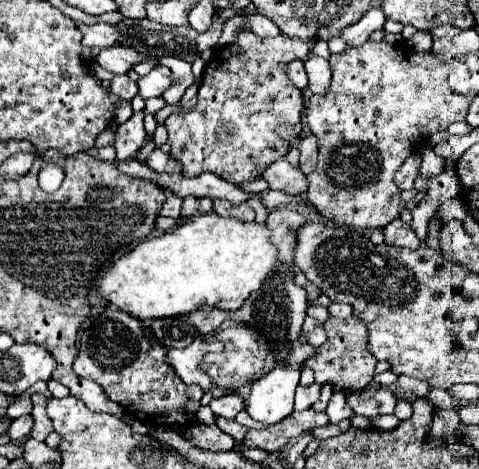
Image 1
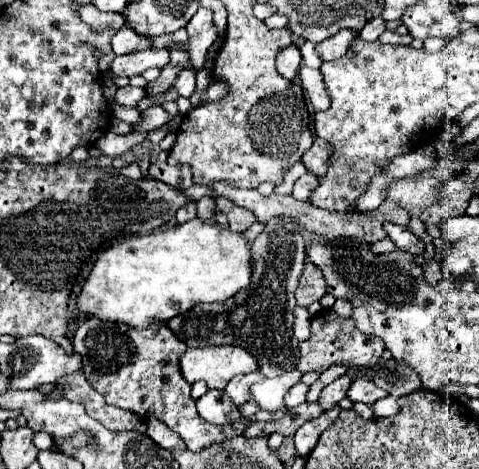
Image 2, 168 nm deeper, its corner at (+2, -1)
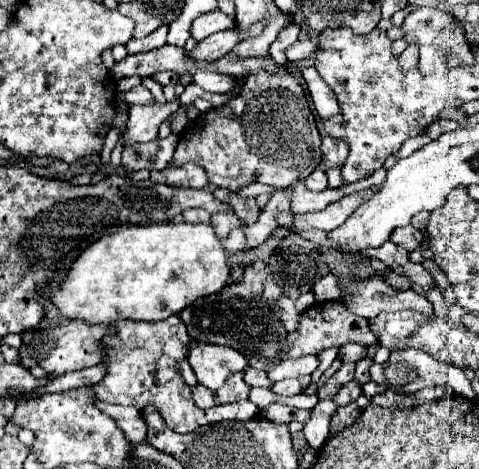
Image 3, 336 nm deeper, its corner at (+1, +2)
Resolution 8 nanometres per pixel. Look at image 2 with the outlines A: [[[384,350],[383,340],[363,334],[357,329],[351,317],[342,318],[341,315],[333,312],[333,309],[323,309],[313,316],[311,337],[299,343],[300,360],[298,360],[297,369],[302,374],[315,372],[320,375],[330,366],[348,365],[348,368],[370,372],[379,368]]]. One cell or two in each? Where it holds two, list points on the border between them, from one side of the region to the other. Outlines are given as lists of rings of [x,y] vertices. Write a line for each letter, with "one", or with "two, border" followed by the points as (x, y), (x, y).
A: one

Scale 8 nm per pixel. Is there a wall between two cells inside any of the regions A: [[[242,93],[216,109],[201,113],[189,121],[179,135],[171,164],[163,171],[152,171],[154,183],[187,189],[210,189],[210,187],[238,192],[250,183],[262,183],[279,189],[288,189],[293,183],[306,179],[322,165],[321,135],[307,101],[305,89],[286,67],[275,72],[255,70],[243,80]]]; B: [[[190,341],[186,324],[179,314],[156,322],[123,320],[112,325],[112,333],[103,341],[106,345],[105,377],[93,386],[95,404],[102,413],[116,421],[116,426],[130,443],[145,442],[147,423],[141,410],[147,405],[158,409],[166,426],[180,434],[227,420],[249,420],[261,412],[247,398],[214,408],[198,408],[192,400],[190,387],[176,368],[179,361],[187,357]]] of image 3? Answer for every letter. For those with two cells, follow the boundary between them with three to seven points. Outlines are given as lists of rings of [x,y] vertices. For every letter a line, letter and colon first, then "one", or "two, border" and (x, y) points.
A: two, border (171, 163), (173, 166), (179, 166), (186, 162), (199, 165), (205, 172), (211, 186)
B: two, border (95, 400), (130, 405), (140, 411)

